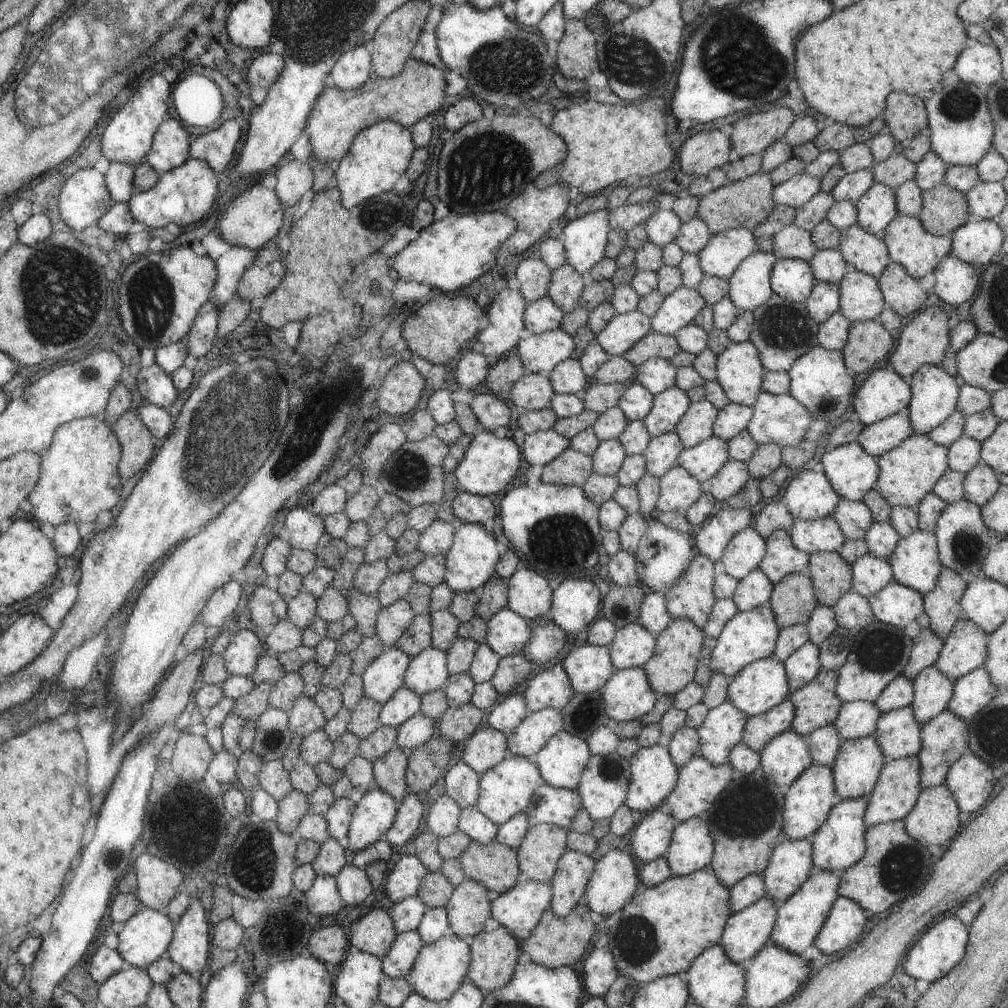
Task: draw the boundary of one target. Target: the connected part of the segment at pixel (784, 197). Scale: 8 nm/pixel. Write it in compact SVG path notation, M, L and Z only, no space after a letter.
M803 172L794 174L783 182L776 184L771 190L771 200L775 205L799 208L819 191L820 178Z

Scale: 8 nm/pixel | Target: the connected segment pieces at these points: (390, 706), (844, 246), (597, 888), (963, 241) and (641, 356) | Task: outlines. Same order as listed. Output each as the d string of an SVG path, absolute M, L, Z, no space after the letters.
M401 687L381 705L378 723L396 729L419 711L420 696L408 688Z
M857 224L840 230L837 250L841 251L849 269L864 272L876 279L890 263L883 240L878 235L865 232Z
M611 849L595 863L595 868L589 877L581 902L591 911L607 917L615 910L619 910L633 898L634 891L639 884L639 868L635 868L633 856L619 849Z
M970 218L951 232L950 254L970 265L989 265L1003 238L1003 231L993 219Z
M649 331L643 338L637 340L635 344L621 354L629 364L638 367L641 363L651 357L671 358L677 354L679 347L673 335L662 335Z

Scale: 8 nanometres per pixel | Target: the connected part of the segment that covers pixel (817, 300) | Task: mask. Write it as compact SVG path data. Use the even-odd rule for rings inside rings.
M815 283L804 300L807 314L819 325L838 310L838 284Z

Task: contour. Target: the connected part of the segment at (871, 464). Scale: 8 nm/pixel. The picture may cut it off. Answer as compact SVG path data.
M855 441L839 445L833 450L825 450L820 457L820 464L823 467L822 473L829 481L833 492L840 499L849 501L860 501L865 492L873 489L873 484L875 484L879 472L876 459L865 454Z

